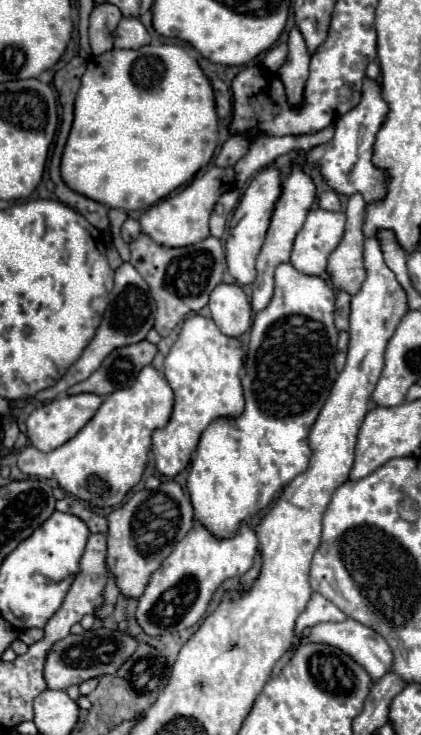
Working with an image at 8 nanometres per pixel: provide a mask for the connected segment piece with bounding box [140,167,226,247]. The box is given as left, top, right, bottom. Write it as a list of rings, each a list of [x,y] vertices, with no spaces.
[[[220,167],[208,169],[202,177],[196,177],[194,181],[190,181],[176,195],[146,209],[140,217],[142,233],[146,233],[154,243],[158,243],[162,247],[188,247],[188,245],[204,241],[210,235],[208,219],[210,219],[212,207],[216,205],[218,197],[226,191],[224,183],[226,183],[224,169],[220,169]]]

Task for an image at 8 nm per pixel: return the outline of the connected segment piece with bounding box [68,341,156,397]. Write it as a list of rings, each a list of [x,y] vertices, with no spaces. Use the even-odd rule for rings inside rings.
[[[150,341],[134,343],[132,347],[122,347],[120,351],[112,351],[108,359],[104,359],[102,367],[94,371],[86,381],[76,383],[68,389],[70,395],[76,393],[96,393],[100,397],[110,395],[118,389],[130,387],[142,367],[150,365],[156,355],[156,345]]]

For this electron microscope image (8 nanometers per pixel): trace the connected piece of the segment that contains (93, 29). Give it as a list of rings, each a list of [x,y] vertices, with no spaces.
[[[100,3],[94,5],[90,13],[90,47],[94,55],[102,55],[104,51],[112,49],[112,35],[116,25],[120,23],[122,13],[112,3]]]

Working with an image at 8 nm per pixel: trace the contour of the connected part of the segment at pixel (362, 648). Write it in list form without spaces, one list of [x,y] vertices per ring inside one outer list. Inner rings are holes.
[[[344,619],[344,621],[338,621],[338,623],[318,623],[312,627],[312,633],[308,639],[304,639],[302,643],[328,643],[332,647],[340,647],[346,655],[352,655],[352,659],[356,659],[356,663],[360,663],[368,673],[370,677],[376,681],[380,679],[382,675],[386,675],[392,667],[392,651],[388,647],[388,643],[384,641],[384,637],[380,633],[376,633],[374,629],[362,625],[360,621],[356,619]]]

